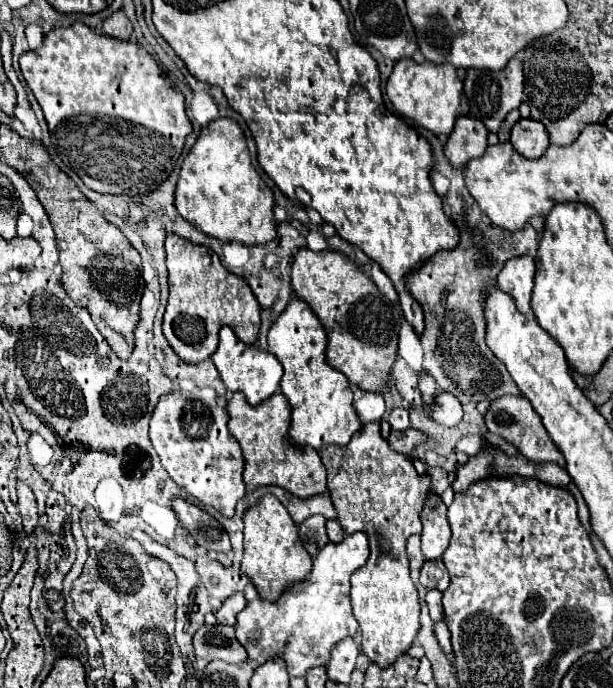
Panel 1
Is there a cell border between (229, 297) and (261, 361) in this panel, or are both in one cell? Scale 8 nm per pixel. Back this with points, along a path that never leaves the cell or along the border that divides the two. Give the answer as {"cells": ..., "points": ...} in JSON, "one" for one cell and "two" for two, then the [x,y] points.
{"cells":"two","points":[[212,357],[213,353],[215,353],[218,347],[219,331],[225,325],[231,327],[233,333],[243,343],[245,343],[245,345],[256,344]]}

